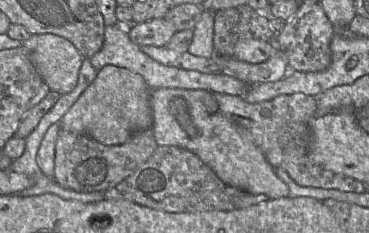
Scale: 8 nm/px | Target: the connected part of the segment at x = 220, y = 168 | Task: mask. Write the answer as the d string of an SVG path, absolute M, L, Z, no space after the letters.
M158 88L154 89L151 92L151 108L153 111L153 134L155 137L155 141L158 146L176 146L186 150L191 151L195 155L199 157L199 159L207 165L224 183L249 192L251 194L265 194L270 199L277 199L282 197L289 196L289 187L284 183L275 173L272 165L267 161L265 156L259 150L259 148L251 141L248 135L245 135L243 131L238 129L232 122L230 122L226 117L224 117L221 113L217 112L214 114L210 114L204 104L204 98L206 94L213 94L207 90L191 90L191 89L179 89L179 88Z

